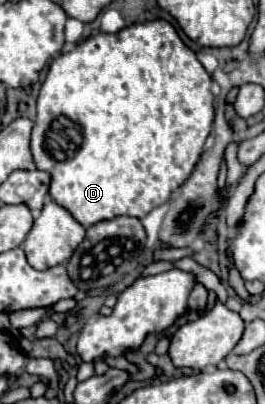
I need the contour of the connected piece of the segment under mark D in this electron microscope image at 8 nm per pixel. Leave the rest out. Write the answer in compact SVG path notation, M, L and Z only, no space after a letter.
M163 19L147 21L147 23L133 23L117 33L97 33L85 41L81 41L73 51L63 53L61 57L53 59L49 65L49 73L41 85L39 99L37 99L37 119L31 133L31 153L35 159L37 169L43 169L51 175L49 195L55 203L65 207L83 227L95 225L97 221L115 219L121 215L131 217L145 217L153 207L159 207L169 201L173 189L177 189L193 171L193 165L199 161L203 151L203 143L213 127L213 93L211 93L211 77L195 57L195 53L181 41L175 27Z

